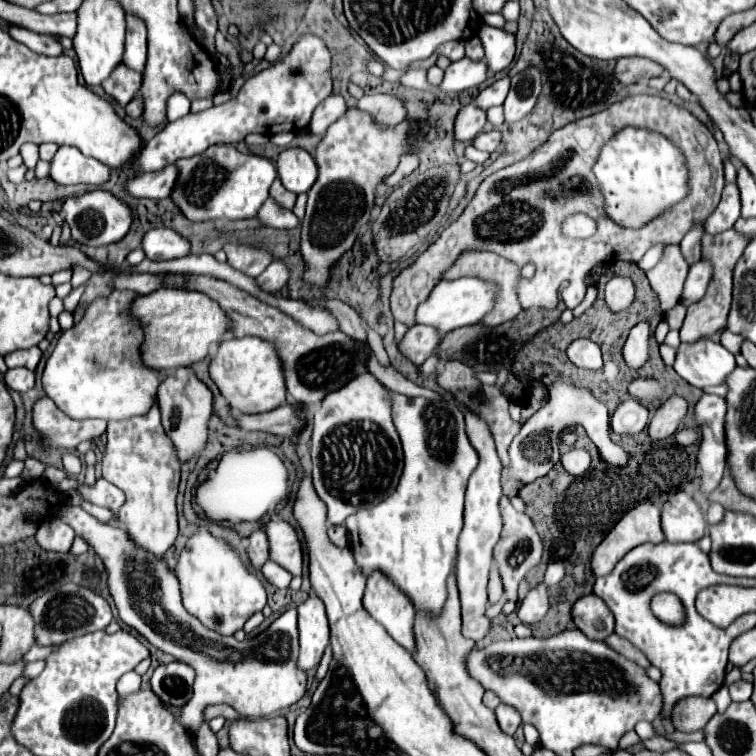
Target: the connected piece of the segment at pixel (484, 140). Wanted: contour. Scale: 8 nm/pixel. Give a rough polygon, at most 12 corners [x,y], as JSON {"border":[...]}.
{"border":[[486,131],[474,139],[474,147],[494,153],[502,141],[500,131]]}

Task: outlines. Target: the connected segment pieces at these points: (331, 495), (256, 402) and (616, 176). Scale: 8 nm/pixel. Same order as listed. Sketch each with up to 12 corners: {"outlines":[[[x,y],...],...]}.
{"outlines":[[[358,375],[312,417],[312,483],[344,525],[404,453],[392,391]],[[260,337],[220,343],[210,377],[230,407],[286,403],[282,359]],[[624,127],[592,171],[606,215],[640,229],[690,193],[684,153]]]}

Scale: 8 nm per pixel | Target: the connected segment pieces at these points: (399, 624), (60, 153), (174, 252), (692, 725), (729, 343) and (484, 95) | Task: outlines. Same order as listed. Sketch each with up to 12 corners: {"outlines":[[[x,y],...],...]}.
{"outlines":[[[384,575],[362,603],[398,645],[416,651],[412,603]],[[60,147],[50,177],[60,185],[102,185],[110,167]],[[150,229],[142,239],[148,259],[178,259],[190,243],[172,229]],[[686,697],[674,705],[676,731],[694,733],[716,713],[712,697]],[[722,333],[720,341],[730,353],[738,355],[744,339]],[[510,77],[482,89],[474,99],[480,109],[502,105],[510,91]]]}

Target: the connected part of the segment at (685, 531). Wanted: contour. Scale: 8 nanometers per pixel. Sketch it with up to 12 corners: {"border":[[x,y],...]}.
{"border":[[686,493],[662,507],[670,543],[700,541],[706,517]]}

